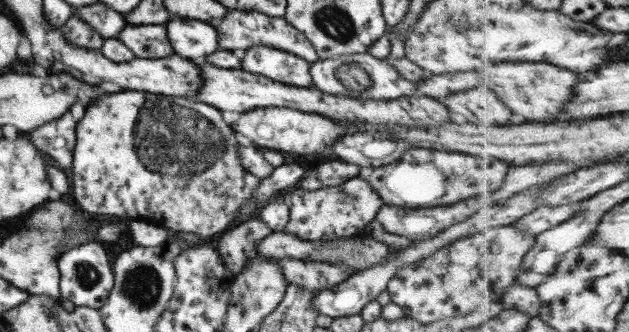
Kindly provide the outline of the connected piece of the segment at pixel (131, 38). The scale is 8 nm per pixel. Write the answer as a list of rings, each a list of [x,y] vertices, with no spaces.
[[[127,24],[118,35],[118,40],[136,55],[136,58],[170,57],[175,55],[174,46],[170,45],[166,28],[163,25]]]

